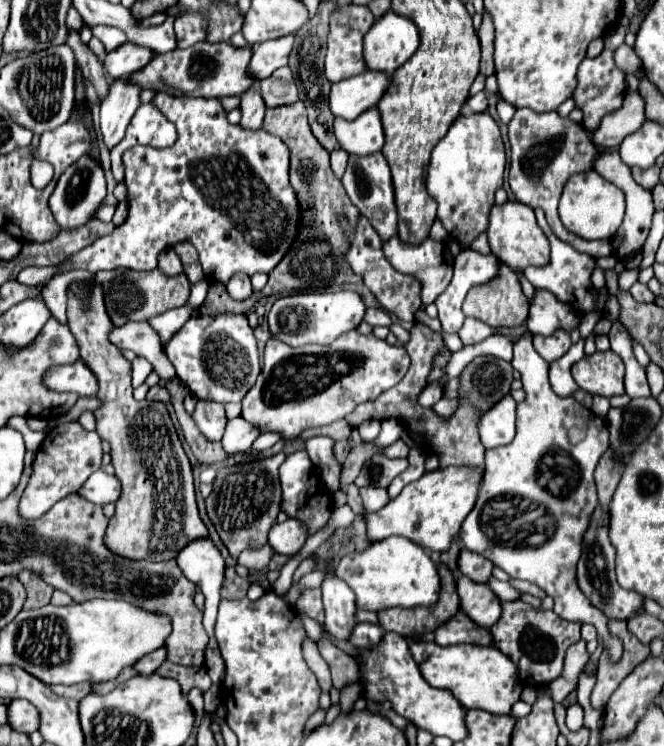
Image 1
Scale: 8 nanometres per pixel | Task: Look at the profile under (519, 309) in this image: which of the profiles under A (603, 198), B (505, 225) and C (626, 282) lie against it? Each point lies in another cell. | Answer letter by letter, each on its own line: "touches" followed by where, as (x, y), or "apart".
A: apart
B: touches (508, 265)
C: apart

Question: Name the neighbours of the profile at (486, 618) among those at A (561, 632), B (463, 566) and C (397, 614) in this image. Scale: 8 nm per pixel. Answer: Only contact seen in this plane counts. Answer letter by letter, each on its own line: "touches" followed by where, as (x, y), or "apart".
A: touches (499, 615)
B: touches (472, 579)
C: touches (457, 593)

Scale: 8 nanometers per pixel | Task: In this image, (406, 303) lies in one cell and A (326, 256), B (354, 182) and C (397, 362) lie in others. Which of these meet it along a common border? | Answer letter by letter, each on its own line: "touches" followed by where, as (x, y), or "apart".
A: touches (347, 241)
B: touches (372, 227)
C: apart

